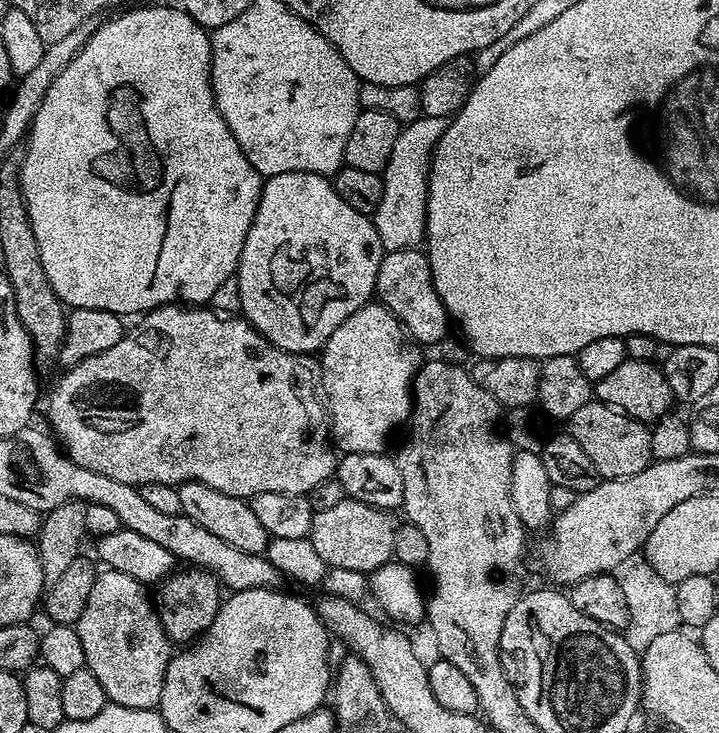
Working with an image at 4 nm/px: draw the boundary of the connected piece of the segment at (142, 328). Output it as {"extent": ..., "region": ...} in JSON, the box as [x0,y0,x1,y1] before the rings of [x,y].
{"extent":[48,303,338,498],"region":[[[179,303],[163,304],[161,308],[154,308],[151,312],[145,312],[135,321],[136,325],[131,325],[130,331],[123,336],[114,346],[110,346],[110,350],[106,350],[102,354],[94,354],[90,358],[86,358],[82,362],[71,365],[67,369],[68,372],[52,390],[52,394],[48,398],[48,420],[52,423],[55,439],[62,445],[63,451],[78,466],[82,466],[86,470],[94,470],[98,474],[106,474],[106,478],[118,478],[118,482],[126,482],[127,484],[174,484],[182,485],[188,480],[200,480],[206,486],[210,486],[214,490],[222,490],[222,494],[230,494],[231,496],[239,496],[241,498],[251,498],[258,494],[270,494],[271,492],[281,492],[282,494],[294,494],[302,496],[305,494],[315,493],[316,487],[322,482],[333,479],[336,465],[338,463],[337,453],[334,451],[333,445],[330,443],[330,424],[326,419],[326,408],[323,403],[316,401],[316,392],[312,389],[312,376],[314,380],[314,368],[308,365],[309,357],[304,354],[294,352],[284,352],[278,346],[274,346],[264,337],[258,329],[248,323],[243,318],[225,318],[223,315],[217,314],[208,306],[181,306]]]}

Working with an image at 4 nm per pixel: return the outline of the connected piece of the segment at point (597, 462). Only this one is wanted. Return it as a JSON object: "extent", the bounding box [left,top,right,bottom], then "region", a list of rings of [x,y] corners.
{"extent":[566,398,653,480],"region":[[[595,398],[588,400],[586,406],[574,410],[574,414],[566,421],[566,427],[567,435],[572,436],[574,442],[582,446],[582,450],[586,450],[590,462],[594,462],[594,470],[598,470],[598,474],[605,480],[625,480],[634,474],[642,474],[642,470],[646,470],[649,464],[653,463],[652,434],[649,425],[643,420],[630,418],[625,412],[619,412],[617,408],[608,404],[601,404]]]}

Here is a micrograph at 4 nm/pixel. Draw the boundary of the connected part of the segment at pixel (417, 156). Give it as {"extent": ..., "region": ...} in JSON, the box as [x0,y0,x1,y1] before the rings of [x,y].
{"extent":[374,116,446,252],"region":[[[419,116],[412,124],[403,125],[382,173],[382,202],[378,205],[374,223],[385,252],[415,248],[425,239],[428,230],[428,171],[432,152],[442,138],[446,121],[442,118]]]}

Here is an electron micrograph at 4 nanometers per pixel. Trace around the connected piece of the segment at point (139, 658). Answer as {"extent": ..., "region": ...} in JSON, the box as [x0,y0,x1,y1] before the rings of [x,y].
{"extent":[74,571,174,709],"region":[[[101,571],[90,589],[86,610],[74,626],[82,638],[86,667],[102,682],[109,701],[127,708],[155,709],[159,705],[168,661],[174,655],[173,641],[164,633],[157,605],[148,592],[130,574]]]}

